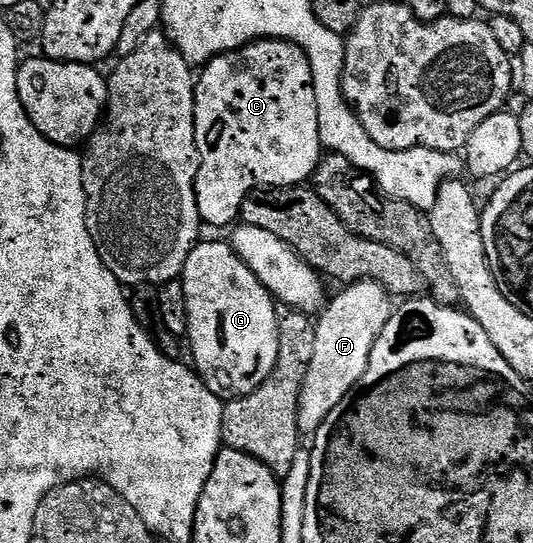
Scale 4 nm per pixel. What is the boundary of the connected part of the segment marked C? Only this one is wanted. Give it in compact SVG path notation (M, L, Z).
M255 40L252 44L245 44L234 52L226 52L209 60L201 69L194 85L194 125L196 126L196 146L198 147L198 177L196 178L196 202L198 213L203 225L222 228L225 224L233 225L239 219L242 205L251 199L252 194L259 190L285 190L305 185L313 177L319 162L322 161L324 149L322 147L322 131L318 121L318 107L316 106L316 90L312 78L312 66L304 54L294 44L287 40Z

